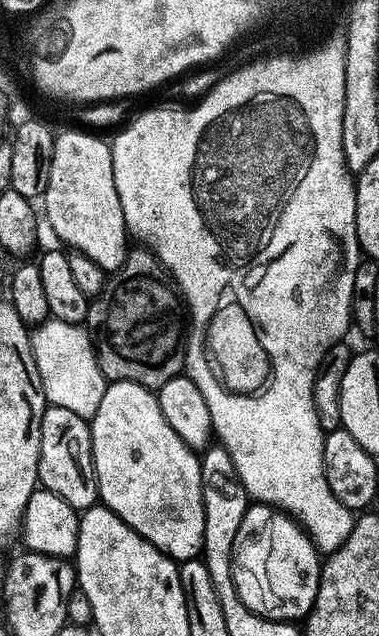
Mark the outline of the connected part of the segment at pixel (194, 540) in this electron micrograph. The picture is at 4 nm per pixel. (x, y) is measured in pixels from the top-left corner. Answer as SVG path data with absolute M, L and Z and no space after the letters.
M114 380L106 383L103 402L99 402L99 410L95 410L91 418L91 431L100 503L165 556L178 562L198 559L205 546L201 461L198 453L171 430L167 418L163 418L163 410L159 410L156 395L135 382Z

